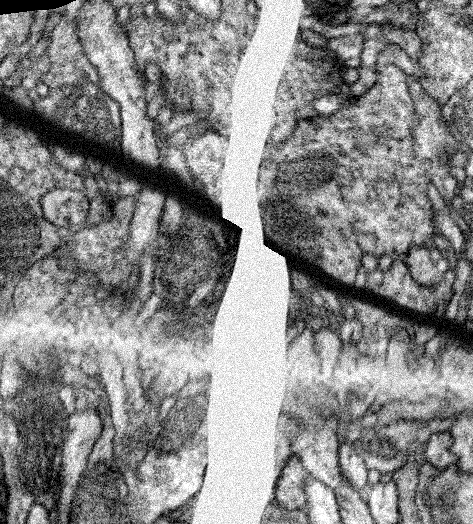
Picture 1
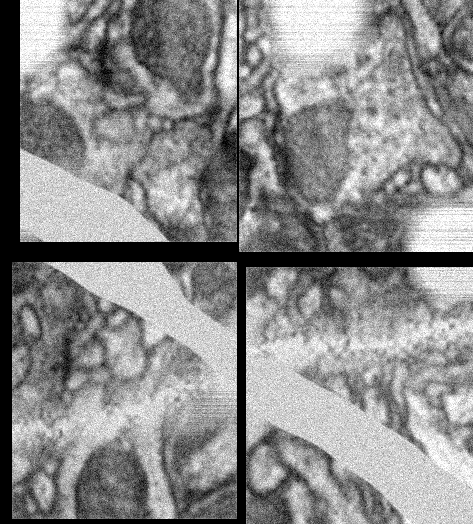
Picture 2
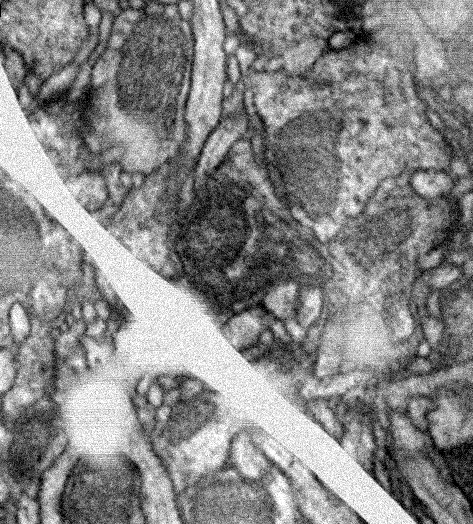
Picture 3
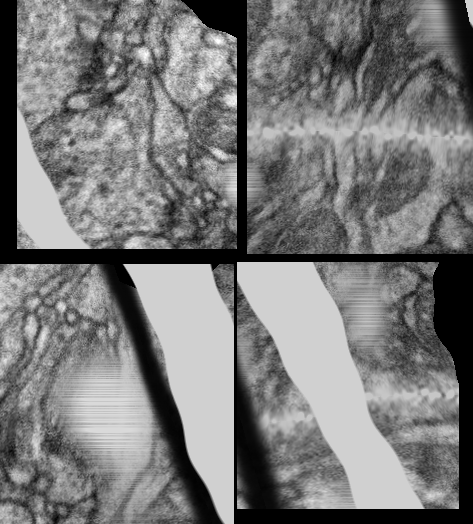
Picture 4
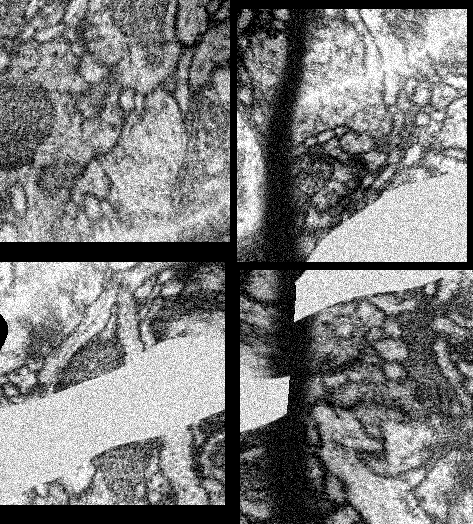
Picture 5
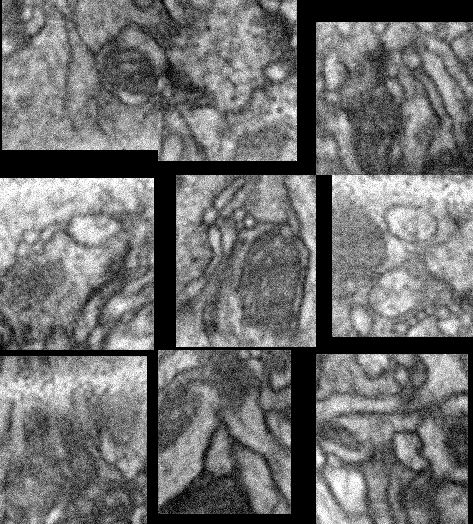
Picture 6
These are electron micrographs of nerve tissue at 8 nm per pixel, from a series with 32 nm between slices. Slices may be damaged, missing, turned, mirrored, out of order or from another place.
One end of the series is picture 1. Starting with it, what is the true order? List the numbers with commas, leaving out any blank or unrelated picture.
1, 6, 4, 3, 2, 5

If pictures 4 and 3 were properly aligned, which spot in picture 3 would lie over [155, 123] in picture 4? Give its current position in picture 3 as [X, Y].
[418, 59]

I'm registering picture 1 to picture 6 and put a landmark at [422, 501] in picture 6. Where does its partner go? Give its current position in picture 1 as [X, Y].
[445, 497]

